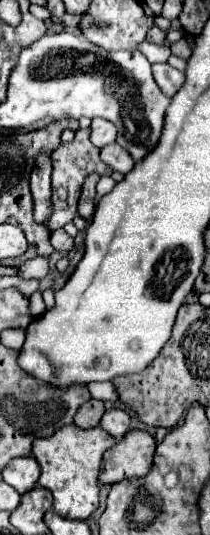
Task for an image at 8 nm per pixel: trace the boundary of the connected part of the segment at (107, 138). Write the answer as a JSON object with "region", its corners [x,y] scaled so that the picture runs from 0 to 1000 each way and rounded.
{"region":[[[438,222],[438,252],[429,252],[429,264],[457,271],[457,275],[495,275],[495,271],[524,271],[552,264],[552,237],[505,226],[505,222]]]}

